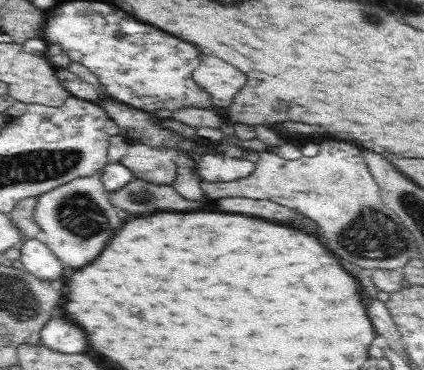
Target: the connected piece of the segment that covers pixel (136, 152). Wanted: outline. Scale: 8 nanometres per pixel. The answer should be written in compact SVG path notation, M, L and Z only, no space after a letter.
M131 144L119 162L129 168L137 180L153 184L171 184L177 178L177 156L177 150L157 150L149 145Z

